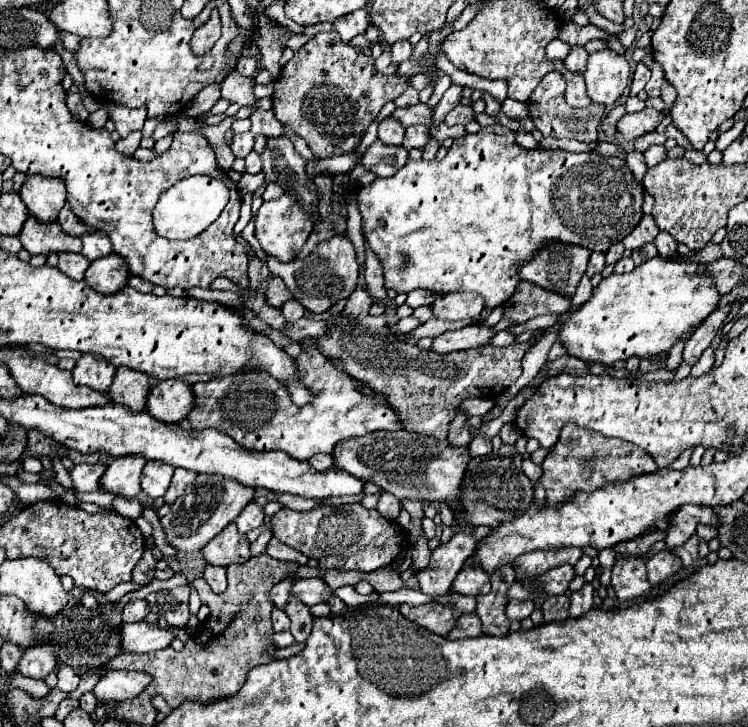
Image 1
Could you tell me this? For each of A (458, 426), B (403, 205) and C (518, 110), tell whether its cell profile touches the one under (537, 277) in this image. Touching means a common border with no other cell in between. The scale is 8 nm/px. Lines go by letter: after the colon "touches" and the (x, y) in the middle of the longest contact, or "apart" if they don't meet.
A: apart
B: touches (544, 247)
C: apart

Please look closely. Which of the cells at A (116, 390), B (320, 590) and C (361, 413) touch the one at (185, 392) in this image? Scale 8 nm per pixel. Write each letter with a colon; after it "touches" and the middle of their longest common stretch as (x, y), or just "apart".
A: touches (147, 396)
B: apart
C: touches (195, 401)

